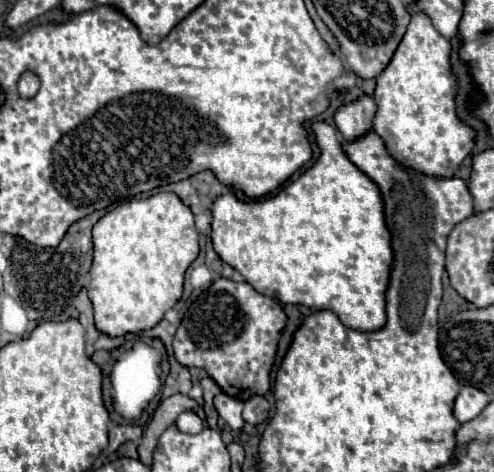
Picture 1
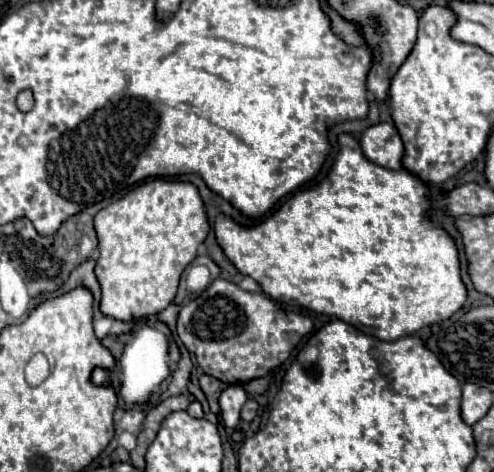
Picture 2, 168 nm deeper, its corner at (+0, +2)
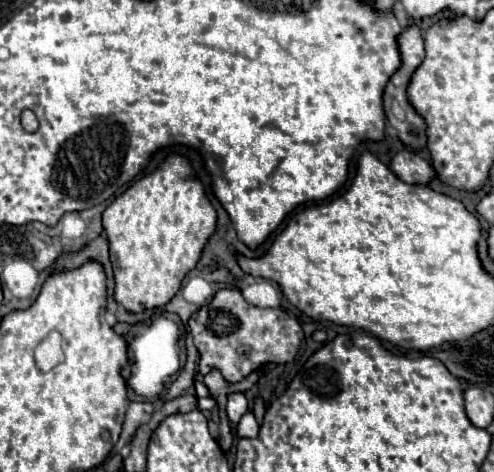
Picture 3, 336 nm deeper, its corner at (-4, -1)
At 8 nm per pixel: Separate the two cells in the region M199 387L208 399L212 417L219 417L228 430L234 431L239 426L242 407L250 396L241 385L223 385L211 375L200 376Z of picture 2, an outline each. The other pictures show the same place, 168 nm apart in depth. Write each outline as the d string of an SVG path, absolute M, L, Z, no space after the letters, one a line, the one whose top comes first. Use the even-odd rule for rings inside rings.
M211 375L200 376L199 387L202 389L208 403L210 404L210 412L212 417L219 417L220 406L218 403L219 395L223 391L224 385L219 379L211 377Z
M224 385L218 399L220 406L219 420L228 430L234 431L239 426L242 407L249 397L241 385Z

